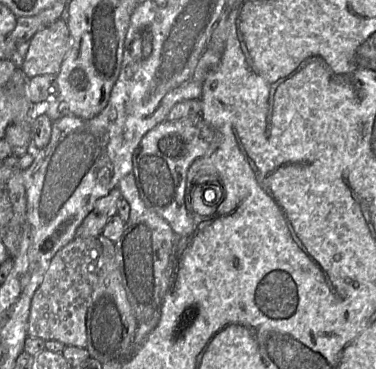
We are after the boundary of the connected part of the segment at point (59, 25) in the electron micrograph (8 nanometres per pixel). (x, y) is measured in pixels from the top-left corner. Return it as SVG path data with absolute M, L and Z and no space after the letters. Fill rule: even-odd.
M58 19L29 40L20 67L29 79L40 75L57 76L70 47L68 25L64 19Z

